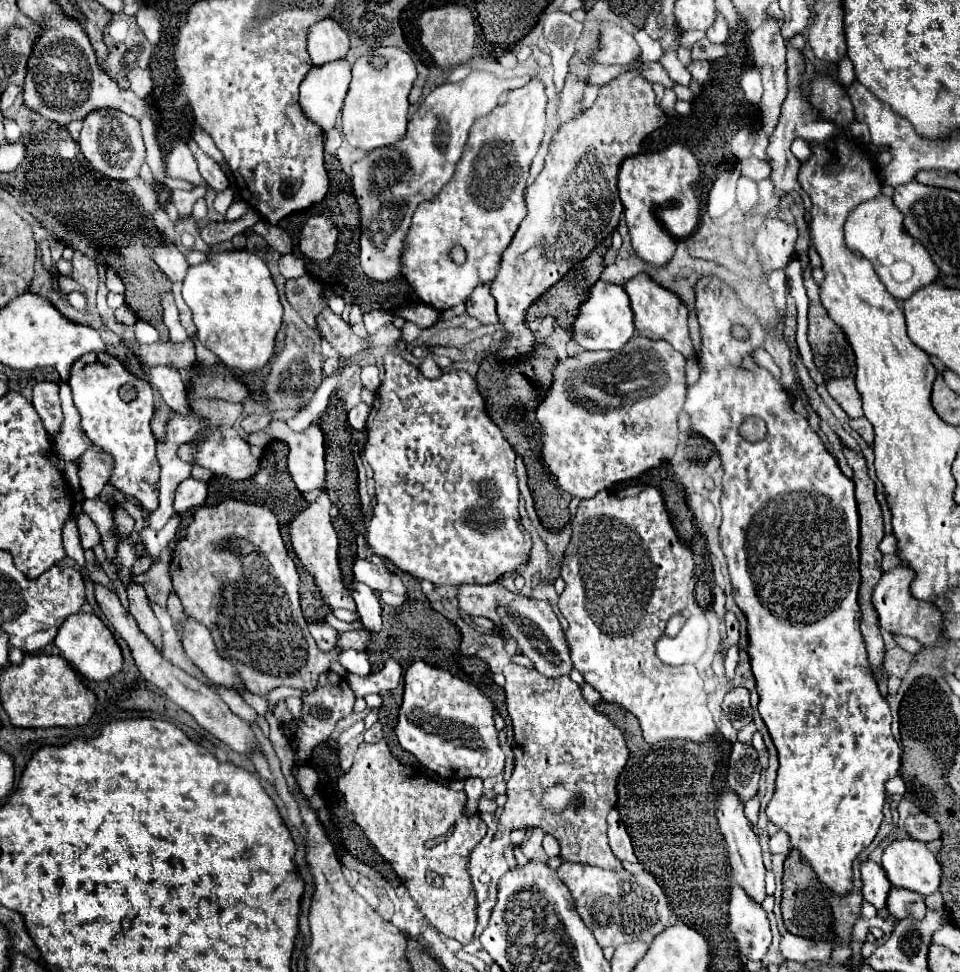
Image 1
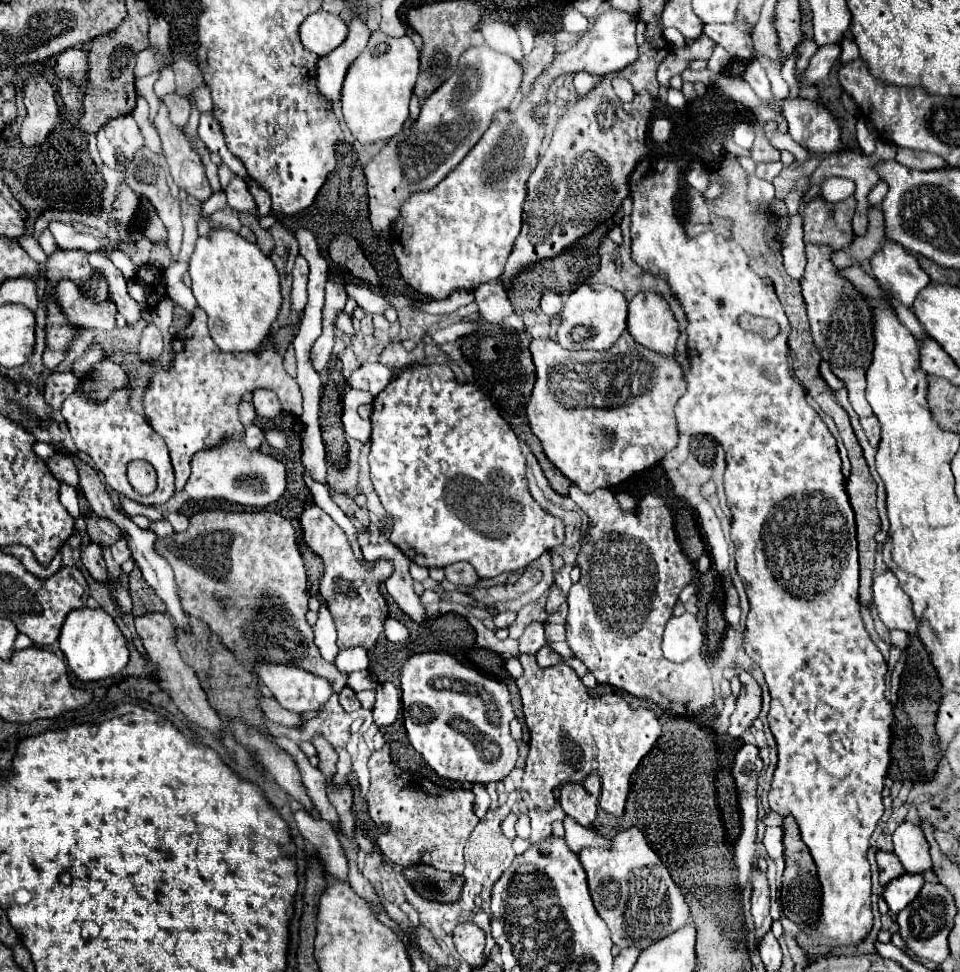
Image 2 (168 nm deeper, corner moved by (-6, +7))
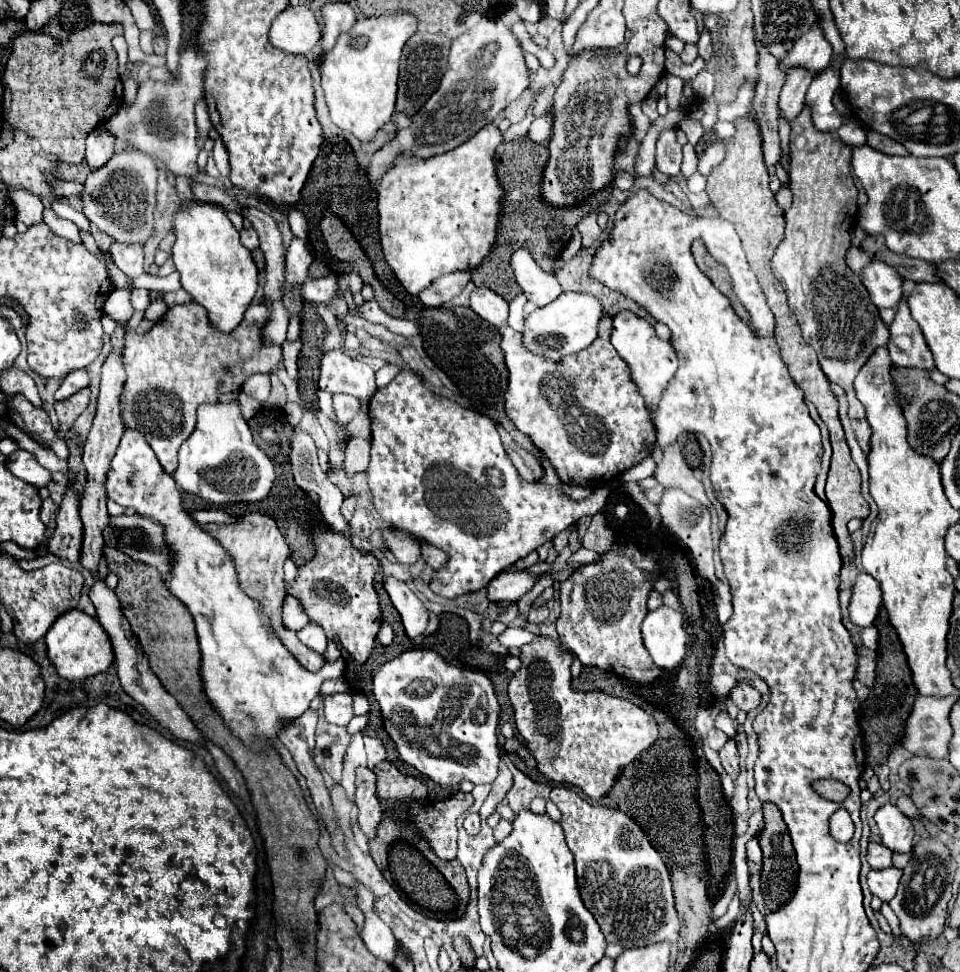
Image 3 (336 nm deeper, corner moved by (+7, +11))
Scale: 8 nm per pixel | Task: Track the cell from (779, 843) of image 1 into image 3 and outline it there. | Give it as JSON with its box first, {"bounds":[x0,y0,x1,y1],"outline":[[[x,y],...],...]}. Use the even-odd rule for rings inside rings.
{"bounds":[747,837,761,865],"outline":[[[753,837],[749,843],[747,843],[747,859],[761,865],[761,849],[759,849],[759,839]]]}

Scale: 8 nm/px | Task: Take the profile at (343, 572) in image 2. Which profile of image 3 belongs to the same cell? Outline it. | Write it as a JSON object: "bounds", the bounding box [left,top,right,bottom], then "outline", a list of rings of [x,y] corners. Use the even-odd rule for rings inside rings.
{"bounds":[287,523,381,663],"outline":[[[317,523],[310,532],[317,553],[299,569],[295,583],[287,585],[287,593],[301,601],[309,619],[325,629],[327,638],[339,640],[335,643],[343,647],[357,663],[365,663],[381,625],[379,599],[373,587],[373,579],[381,563],[373,553],[355,549],[343,533],[328,526]]]}

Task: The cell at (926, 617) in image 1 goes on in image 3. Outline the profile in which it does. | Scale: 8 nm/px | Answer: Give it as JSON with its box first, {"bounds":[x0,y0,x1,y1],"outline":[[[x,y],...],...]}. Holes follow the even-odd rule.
{"bounds":[849,573,883,627],"outline":[[[859,573],[853,587],[853,597],[849,603],[849,617],[855,625],[869,627],[875,623],[879,609],[883,605],[883,591],[879,581],[869,573]]]}

